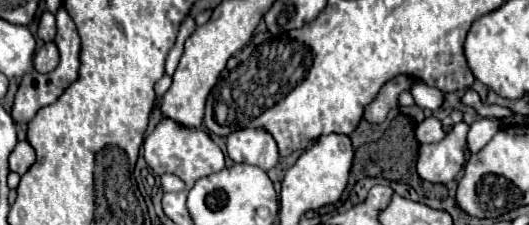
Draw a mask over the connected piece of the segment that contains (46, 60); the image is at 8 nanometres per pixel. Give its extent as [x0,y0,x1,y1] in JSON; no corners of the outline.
[35,41,59,73]

